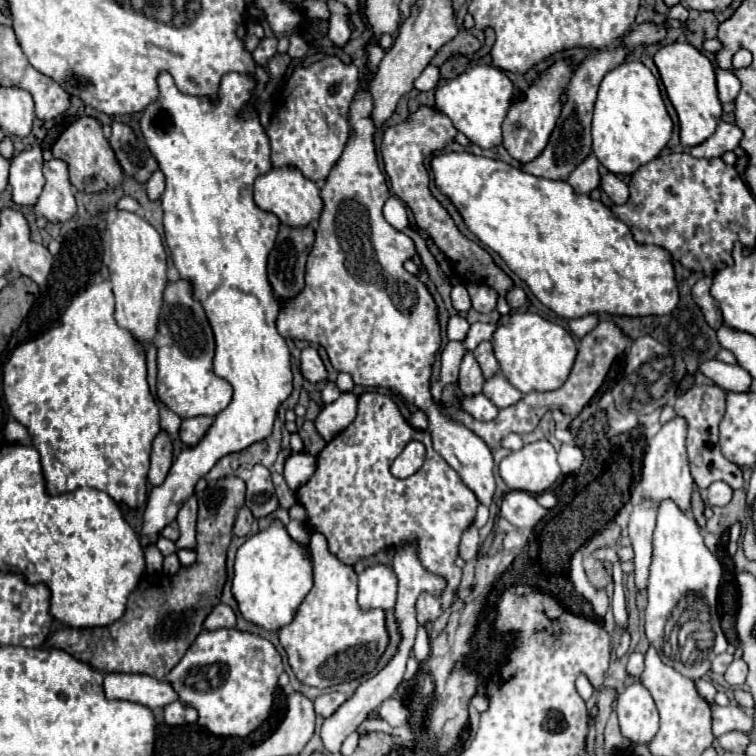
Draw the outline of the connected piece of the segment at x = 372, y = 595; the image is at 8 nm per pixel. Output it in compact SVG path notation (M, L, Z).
M373 566L359 574L359 596L361 610L391 610L397 600L397 578L389 566Z

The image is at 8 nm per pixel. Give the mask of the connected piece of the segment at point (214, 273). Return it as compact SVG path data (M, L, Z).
M163 72L157 78L159 98L145 108L141 118L141 132L145 142L159 162L159 168L165 174L165 192L163 200L163 224L165 240L169 246L175 268L179 270L181 280L187 280L193 286L193 298L197 298L209 318L213 336L215 336L215 358L213 372L219 378L225 378L233 386L231 404L219 412L205 432L205 436L191 448L183 450L173 462L163 484L153 486L147 508L143 512L143 530L141 544L147 546L157 540L159 532L171 524L183 506L185 498L195 492L195 484L203 478L219 458L225 454L235 454L249 448L253 442L265 440L273 432L273 422L277 418L279 406L293 392L293 374L291 374L291 354L285 338L275 328L275 318L279 312L279 302L267 280L267 256L273 248L277 230L281 226L275 214L259 210L253 202L253 182L257 176L271 170L269 162L269 138L259 124L255 110L241 112L243 104L249 102L251 90L255 86L253 76L243 74L225 74L219 86L219 104L211 104L207 98L181 94L173 78Z

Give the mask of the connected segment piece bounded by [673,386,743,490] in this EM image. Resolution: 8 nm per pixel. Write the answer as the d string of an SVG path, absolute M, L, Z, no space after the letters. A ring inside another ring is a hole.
M693 386L685 394L681 394L673 404L675 414L687 420L687 442L685 442L687 462L689 462L691 476L693 476L697 488L701 488L701 490L717 480L727 482L733 490L743 486L743 476L741 476L739 466L729 462L721 454L721 446L719 446L719 438L717 438L717 428L725 414L725 396L727 396L725 390L719 386Z

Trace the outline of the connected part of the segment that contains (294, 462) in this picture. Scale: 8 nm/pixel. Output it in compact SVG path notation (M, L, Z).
M291 454L289 460L285 462L285 480L289 488L295 492L301 484L305 484L311 474L315 472L315 458L309 454Z

